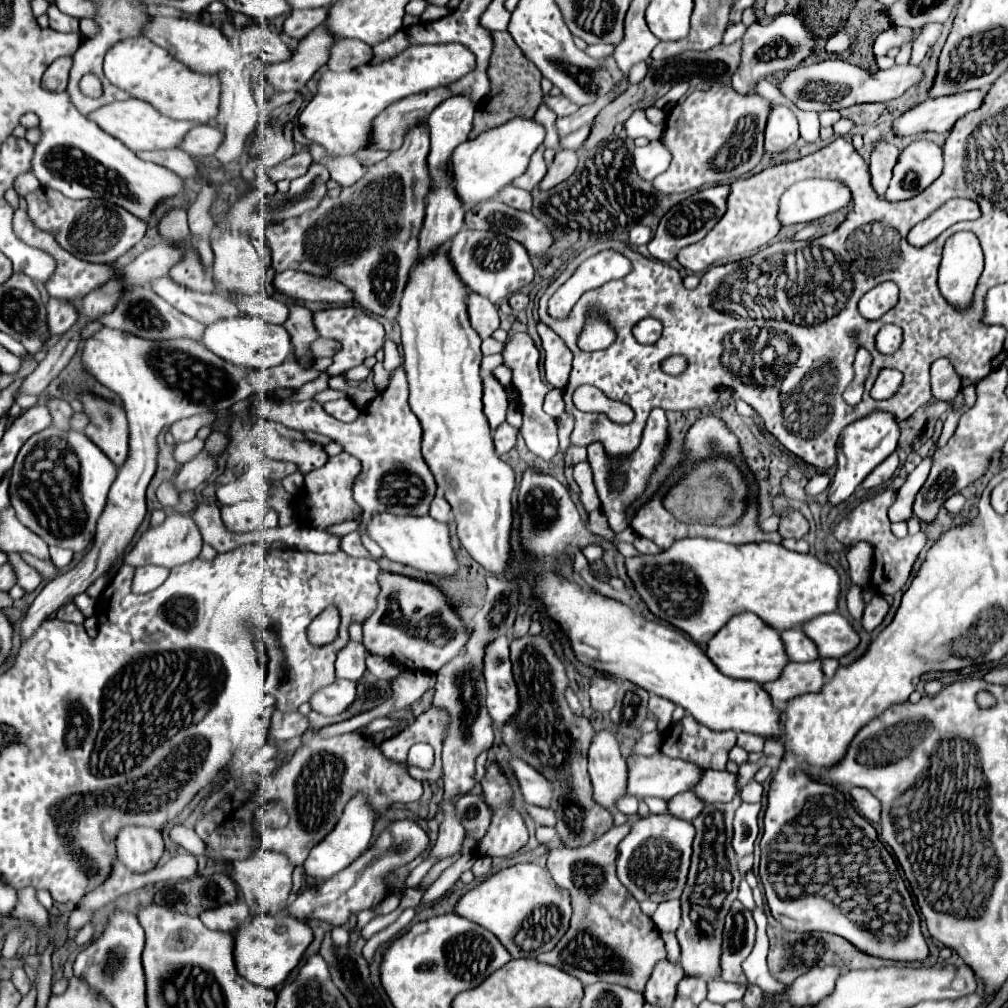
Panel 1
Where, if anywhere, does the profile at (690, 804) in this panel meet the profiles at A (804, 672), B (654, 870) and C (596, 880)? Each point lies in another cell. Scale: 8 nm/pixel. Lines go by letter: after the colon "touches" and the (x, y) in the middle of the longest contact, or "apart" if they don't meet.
A: apart
B: touches (678, 817)
C: apart

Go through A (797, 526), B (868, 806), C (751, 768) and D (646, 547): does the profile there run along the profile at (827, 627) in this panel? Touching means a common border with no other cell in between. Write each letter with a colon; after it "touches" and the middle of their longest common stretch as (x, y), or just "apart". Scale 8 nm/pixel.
A: apart
B: apart
C: apart
D: apart

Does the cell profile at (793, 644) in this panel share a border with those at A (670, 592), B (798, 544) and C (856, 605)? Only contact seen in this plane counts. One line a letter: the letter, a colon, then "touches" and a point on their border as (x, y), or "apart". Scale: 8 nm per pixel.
A: touches (789, 628)
B: apart
C: apart

